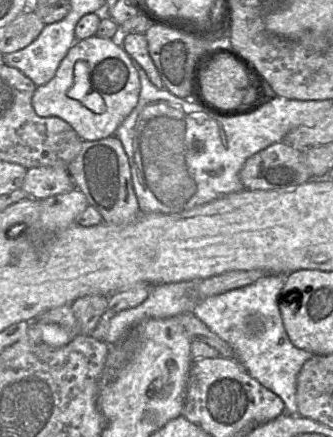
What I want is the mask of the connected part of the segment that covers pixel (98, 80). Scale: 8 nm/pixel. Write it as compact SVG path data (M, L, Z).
M91 36L76 40L61 61L55 76L46 84L37 86L32 106L40 117L58 117L76 131L83 141L100 140L115 134L119 125L136 107L141 91L139 74L131 57L120 45L120 40Z

